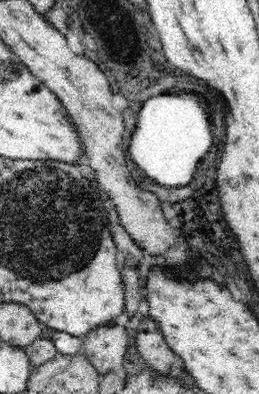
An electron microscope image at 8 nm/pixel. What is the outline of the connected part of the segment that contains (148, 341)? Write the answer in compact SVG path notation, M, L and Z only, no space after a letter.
M152 318L143 319L138 326L136 340L137 351L140 357L148 363L150 371L156 374L166 374L168 368L174 364L176 354L168 350L168 344L164 342L164 336L160 334L160 326L156 326Z

